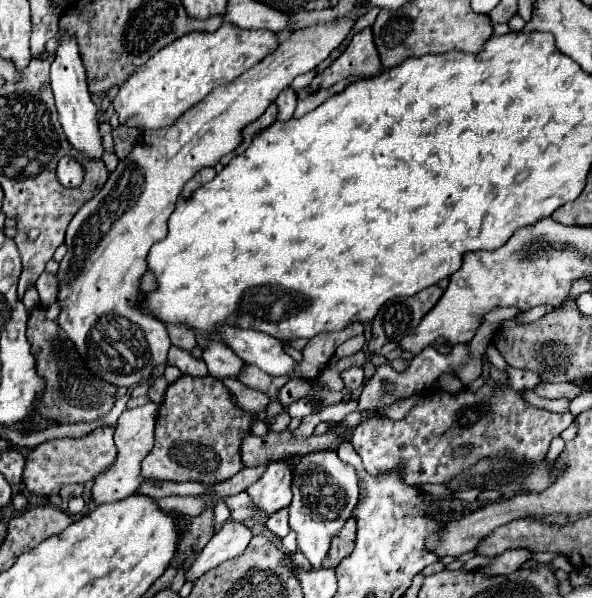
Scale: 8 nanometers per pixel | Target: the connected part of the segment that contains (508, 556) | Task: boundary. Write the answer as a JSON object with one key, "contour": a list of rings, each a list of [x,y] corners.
{"contour":[[[509,550],[503,552],[499,558],[495,558],[491,564],[487,564],[483,570],[487,574],[509,574],[521,568],[527,560],[529,560],[529,550]]]}

